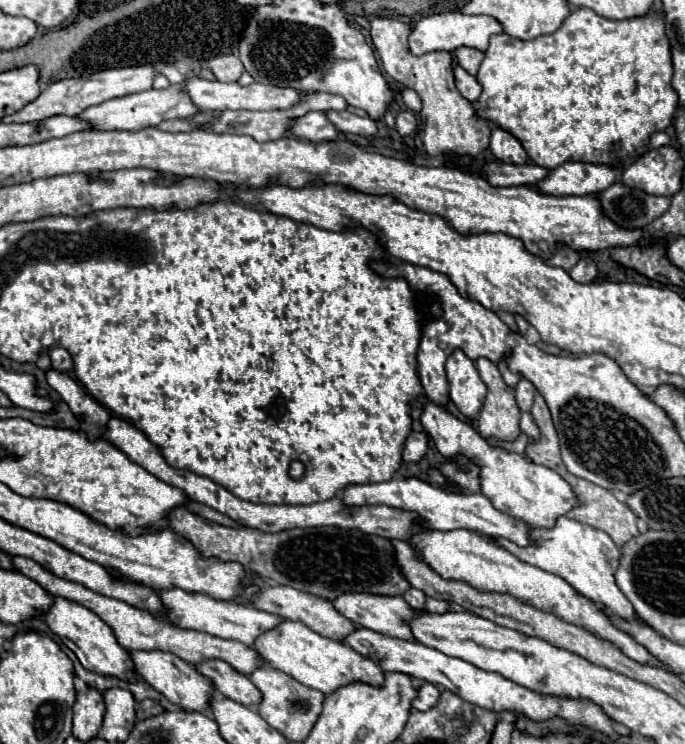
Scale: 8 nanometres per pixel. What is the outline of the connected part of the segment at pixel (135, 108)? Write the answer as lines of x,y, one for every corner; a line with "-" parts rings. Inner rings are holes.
170,85
168,89
162,89
162,91
150,89
150,91
110,99
106,103
88,107
86,111
82,111
78,115
78,119
86,119
86,123
90,123
90,127
96,131
140,131
146,127
156,127
164,119
188,117
188,115
194,115
196,111
198,111
198,107
194,107
194,103
190,103
182,85

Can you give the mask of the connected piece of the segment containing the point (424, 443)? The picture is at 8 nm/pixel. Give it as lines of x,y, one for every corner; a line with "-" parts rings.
424,431
410,433
404,447
404,461
420,461
428,449
428,435

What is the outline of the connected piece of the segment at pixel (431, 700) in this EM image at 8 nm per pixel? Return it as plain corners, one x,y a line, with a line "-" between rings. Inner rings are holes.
422,683
418,687
418,695
416,699
412,701
412,705
418,709
418,711
428,711
430,707
434,707
434,703
438,703
440,699
440,689
434,687
432,683

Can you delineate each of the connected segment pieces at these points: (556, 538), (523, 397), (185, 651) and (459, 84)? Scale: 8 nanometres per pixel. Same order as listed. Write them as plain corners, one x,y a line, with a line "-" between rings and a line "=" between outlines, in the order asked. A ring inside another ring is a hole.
562,515
556,519
556,525
550,529
532,527
528,537
530,537
530,543
526,547
518,547
516,543
510,543
508,539
490,539
490,541
498,543
498,547
506,547
506,551
516,555
524,563
562,577
578,593
582,593
584,597
588,597
594,603
606,605
612,613
616,613
628,621
634,619
632,603
622,595
622,591
618,589
618,585
614,581
614,571
618,567
620,549
610,539
610,535
606,535
604,531
594,531
594,527
586,527
584,523
574,523
572,519
=
520,379
520,383
516,385
516,401
518,401
518,407
522,411
530,411
532,407
532,401
534,401
534,385
528,381
528,379
=
14,557
14,567
30,577
32,581
40,583
46,591
50,591
52,595
56,597
64,597
64,599
70,599
70,601
76,601
80,605
84,605
86,609
94,611
116,635
118,643
122,647
126,647
128,651
152,651
152,649
158,649
158,651
170,651
174,653
176,657
180,657
182,661
190,663
190,665
200,665
208,659
222,659
226,663
230,663
238,673
242,675
250,675
252,671
264,667
264,659
248,645
240,643
240,641
228,641
228,639
220,639
220,637
214,637
214,635
208,635
208,633
202,633
202,631
192,631
192,629
180,629
164,619
156,619
152,617
148,611
144,609
138,609
138,607
132,607
124,601
118,601
118,599
112,599
112,597
106,597
106,595
98,595
90,589
86,589
84,585
78,585
78,583
72,583
72,581
66,581
66,579
60,579
56,575
52,575
50,571
46,571
42,565
38,565
36,561
32,559
26,559
26,557
=
454,65
454,83
456,83
456,89
470,101
470,103
476,103
480,93
482,93
482,87
480,83
476,81
476,77
472,77
468,71
464,71
460,65

